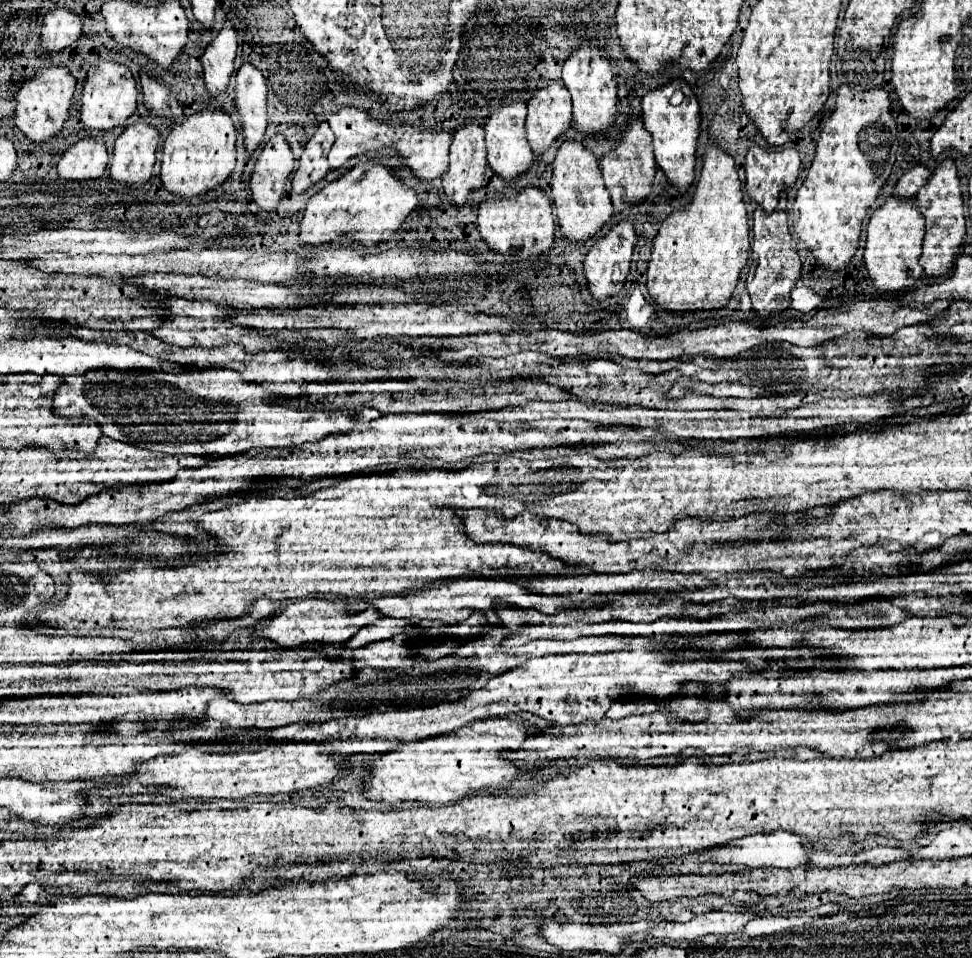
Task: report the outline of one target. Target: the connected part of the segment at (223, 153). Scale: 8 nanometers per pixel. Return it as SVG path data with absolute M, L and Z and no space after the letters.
M201 111L191 117L183 117L181 125L173 125L169 137L163 143L161 157L161 183L179 199L201 197L219 189L235 169L235 139L237 131L233 119L223 111Z

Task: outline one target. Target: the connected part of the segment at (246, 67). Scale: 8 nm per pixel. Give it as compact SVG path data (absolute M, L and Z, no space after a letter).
M243 63L235 77L233 103L243 127L245 151L251 155L263 145L267 127L267 87L261 71L251 63Z

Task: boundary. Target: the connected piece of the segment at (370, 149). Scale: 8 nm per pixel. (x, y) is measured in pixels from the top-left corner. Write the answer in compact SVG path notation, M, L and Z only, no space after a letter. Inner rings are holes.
M345 107L333 113L329 117L329 127L335 133L335 145L329 153L331 171L341 169L351 157L363 157L381 149L391 149L395 155L403 157L403 167L407 167L421 181L433 181L441 177L449 167L449 145L453 137L447 135L447 131L419 131L415 127L399 125L393 121L369 121L369 113L355 107Z

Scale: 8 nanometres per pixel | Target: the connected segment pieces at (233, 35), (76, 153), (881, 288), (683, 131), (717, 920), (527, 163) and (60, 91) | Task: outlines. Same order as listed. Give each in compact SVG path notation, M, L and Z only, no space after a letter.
M225 23L225 27L217 33L215 41L205 49L201 57L203 79L209 91L209 99L217 99L227 91L233 73L235 53L237 53L237 31L231 27L231 23Z
M91 135L83 137L79 143L75 143L61 155L57 171L59 179L63 181L89 181L103 179L107 165L109 153L105 149L103 137Z
M889 197L881 209L877 209L867 227L867 245L865 245L865 269L879 293L907 293L921 279L923 271L919 265L921 245L923 245L925 219L917 213L913 199Z
M677 81L665 85L661 89L649 91L643 97L641 117L643 117L645 129L653 137L653 153L655 153L655 161L657 161L659 169L665 173L669 183L681 195L685 195L695 181L695 159L697 159L695 151L697 151L697 139L699 139L699 103L693 93L687 93L683 103L679 107L673 107L669 103L669 99L675 93L675 89L679 89Z
M709 911L703 915L693 917L687 923L671 923L661 921L653 927L647 939L671 939L671 941L695 941L707 933L715 935L729 935L737 933L745 927L747 921L753 921L755 915L751 913L725 913L725 911Z
M519 101L507 103L505 107L501 107L493 117L487 119L485 123L485 141L487 141L487 161L491 165L491 169L505 181L511 183L515 181L519 175L523 175L525 171L529 171L533 159L533 153L529 149L527 143L527 133L525 133L525 115L527 115L527 107Z
M43 59L41 73L21 83L15 95L15 101L17 101L15 123L27 135L27 139L31 139L33 143L45 143L63 131L63 125L71 115L71 99L75 93L75 85L77 85L75 77L69 75L65 67L55 67L51 59Z

